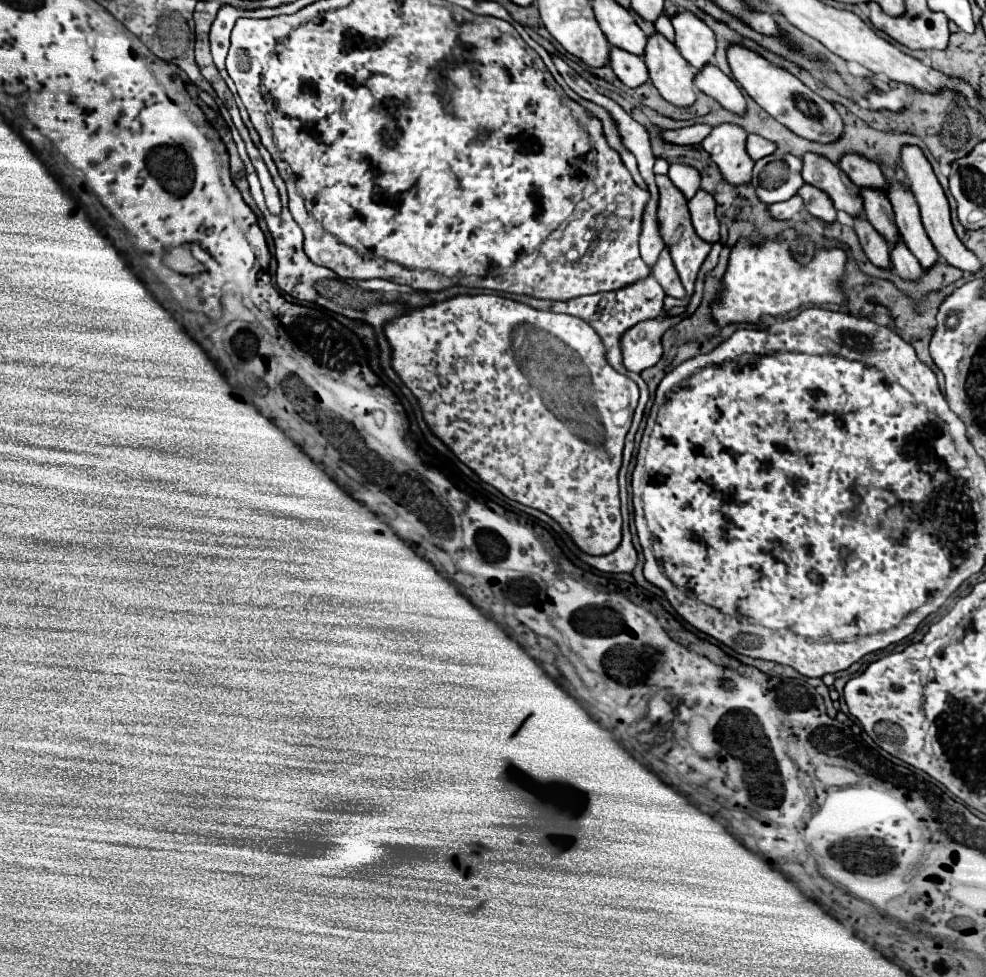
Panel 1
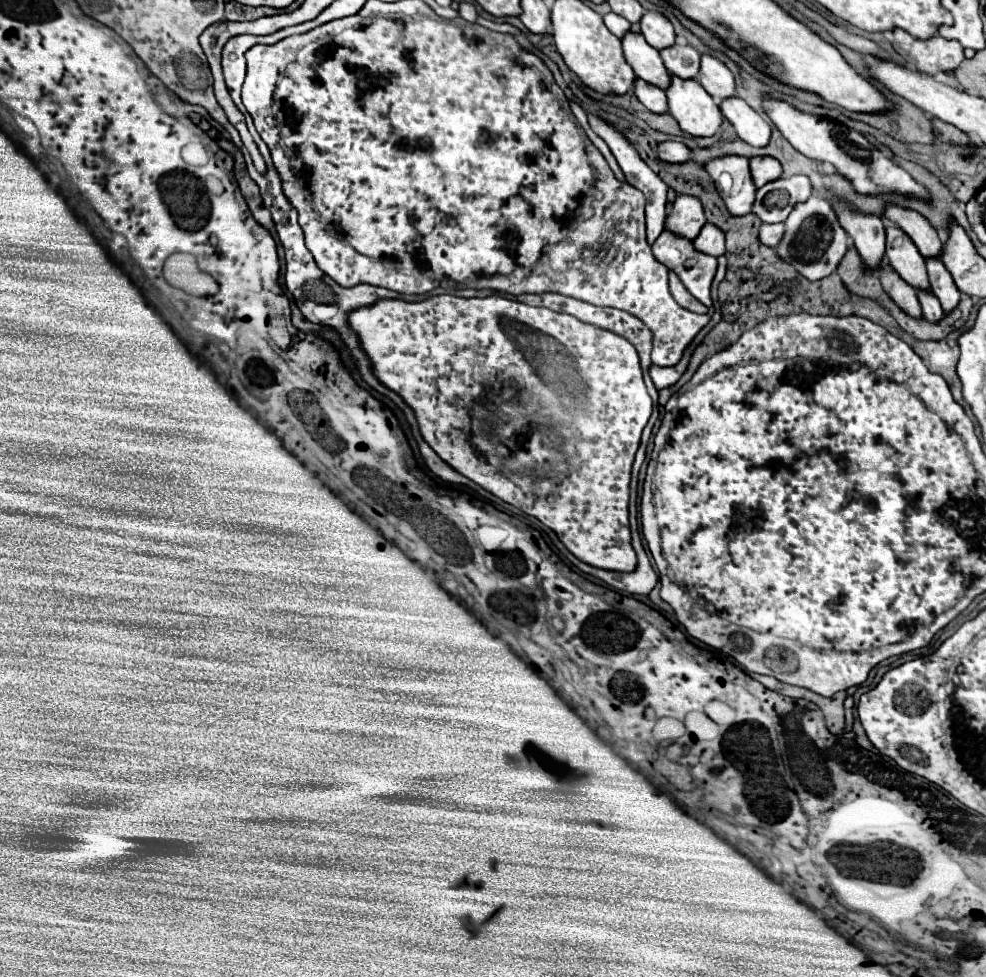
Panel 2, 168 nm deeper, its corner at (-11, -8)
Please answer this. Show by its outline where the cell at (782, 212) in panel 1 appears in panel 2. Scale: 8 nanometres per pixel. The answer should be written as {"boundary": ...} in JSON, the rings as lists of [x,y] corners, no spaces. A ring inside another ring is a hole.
{"boundary":[[[779,222],[779,224],[763,224],[759,228],[759,238],[767,246],[777,246],[779,238],[783,238],[783,230],[785,230],[783,222]]]}

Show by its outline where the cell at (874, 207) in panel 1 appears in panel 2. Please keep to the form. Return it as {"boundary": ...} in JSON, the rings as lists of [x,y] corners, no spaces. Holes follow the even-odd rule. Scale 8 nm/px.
{"boundary":[[[887,226],[885,232],[887,232],[885,256],[891,268],[913,288],[929,288],[925,260],[919,254],[917,246],[911,242],[911,238],[907,238],[907,234],[897,226]]]}

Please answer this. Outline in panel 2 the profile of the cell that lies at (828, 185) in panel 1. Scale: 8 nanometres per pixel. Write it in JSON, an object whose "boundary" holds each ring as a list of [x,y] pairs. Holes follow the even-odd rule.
{"boundary":[[[829,202],[839,218],[839,224],[853,238],[855,248],[859,250],[865,268],[879,268],[885,254],[885,228],[883,220],[875,214],[865,214],[843,206],[843,202]]]}

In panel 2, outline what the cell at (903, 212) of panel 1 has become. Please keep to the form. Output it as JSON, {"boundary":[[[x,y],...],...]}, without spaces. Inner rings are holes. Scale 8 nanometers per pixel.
{"boundary":[[[925,258],[925,262],[927,262],[927,274],[929,274],[929,284],[933,294],[939,298],[943,310],[951,312],[959,302],[959,296],[961,296],[959,288],[951,280],[951,276],[947,274],[947,268],[939,258]]]}

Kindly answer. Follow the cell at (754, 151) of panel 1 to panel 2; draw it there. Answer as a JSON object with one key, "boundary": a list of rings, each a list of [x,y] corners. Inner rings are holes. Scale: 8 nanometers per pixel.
{"boundary":[[[755,156],[751,158],[751,176],[757,188],[761,188],[763,184],[777,180],[779,174],[783,174],[781,162],[777,158],[771,156]]]}

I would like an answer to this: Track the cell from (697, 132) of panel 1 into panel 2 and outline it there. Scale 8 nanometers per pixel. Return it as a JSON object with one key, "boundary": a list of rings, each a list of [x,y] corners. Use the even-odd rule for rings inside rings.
{"boundary":[[[661,142],[659,144],[659,158],[663,162],[687,162],[691,160],[693,150],[687,148],[683,142]]]}

